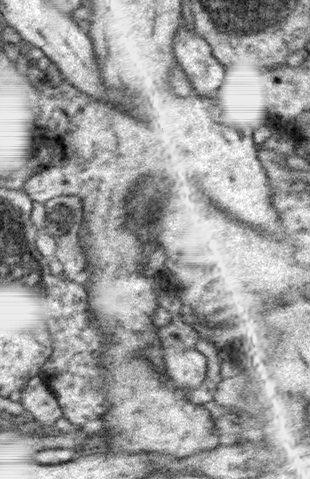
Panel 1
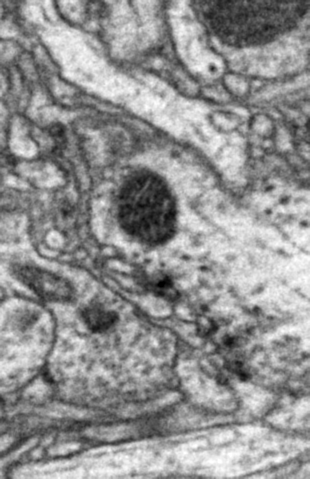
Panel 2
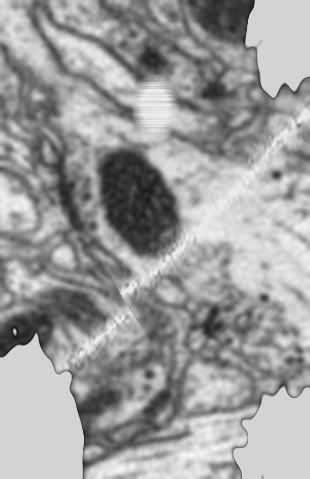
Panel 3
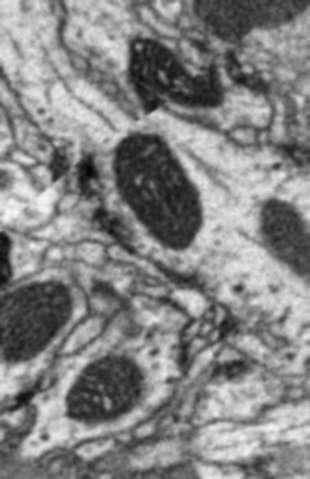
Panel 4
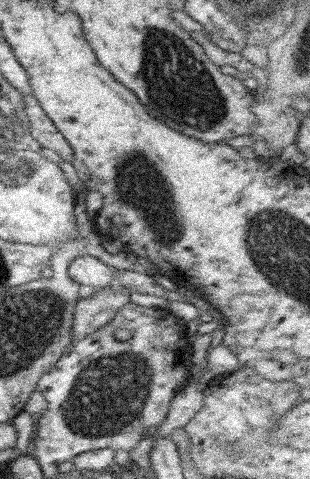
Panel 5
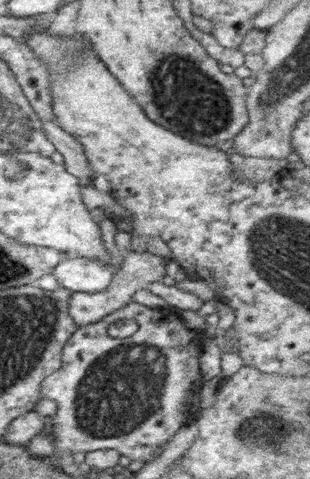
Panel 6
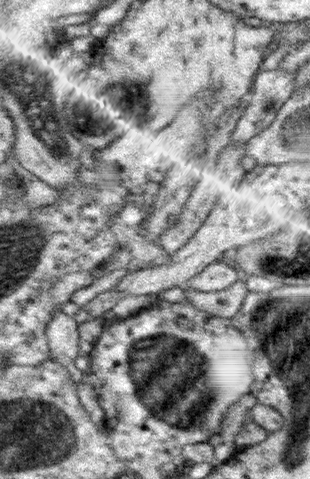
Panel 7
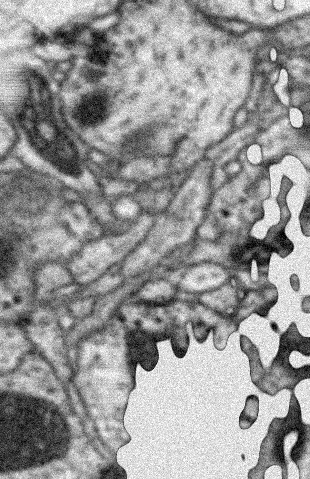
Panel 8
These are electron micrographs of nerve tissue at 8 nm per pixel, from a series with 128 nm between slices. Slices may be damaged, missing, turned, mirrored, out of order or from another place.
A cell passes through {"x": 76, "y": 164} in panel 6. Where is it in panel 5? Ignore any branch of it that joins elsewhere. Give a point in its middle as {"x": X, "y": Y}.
{"x": 41, "y": 128}

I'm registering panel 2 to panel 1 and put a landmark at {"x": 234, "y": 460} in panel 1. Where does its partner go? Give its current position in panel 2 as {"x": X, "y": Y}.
{"x": 231, "y": 452}

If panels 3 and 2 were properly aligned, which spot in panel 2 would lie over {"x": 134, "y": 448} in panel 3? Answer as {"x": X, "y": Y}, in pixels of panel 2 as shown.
{"x": 123, "y": 446}

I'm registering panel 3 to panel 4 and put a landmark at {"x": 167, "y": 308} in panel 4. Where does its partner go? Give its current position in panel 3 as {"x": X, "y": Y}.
{"x": 156, "y": 303}

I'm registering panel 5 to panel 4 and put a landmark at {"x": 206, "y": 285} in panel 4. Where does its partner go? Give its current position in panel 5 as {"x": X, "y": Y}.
{"x": 196, "y": 294}

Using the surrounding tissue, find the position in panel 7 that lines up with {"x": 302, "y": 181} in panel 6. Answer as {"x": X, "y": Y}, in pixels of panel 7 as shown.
{"x": 2, "y": 177}

